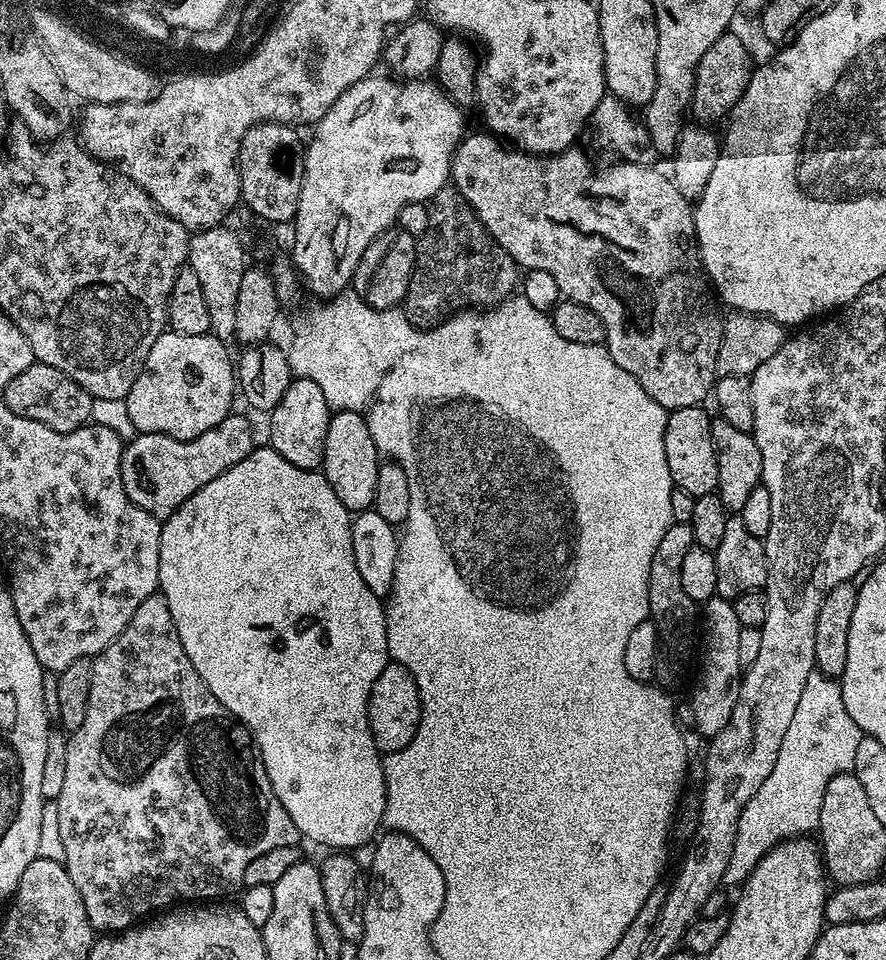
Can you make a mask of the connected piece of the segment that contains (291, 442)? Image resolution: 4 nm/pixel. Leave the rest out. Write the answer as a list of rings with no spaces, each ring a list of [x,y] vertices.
[[[293,379],[291,386],[282,394],[282,402],[274,406],[274,410],[267,417],[267,443],[286,462],[299,468],[319,469],[324,463],[324,447],[326,446],[326,430],[332,417],[332,412],[326,402],[326,394],[315,382]]]

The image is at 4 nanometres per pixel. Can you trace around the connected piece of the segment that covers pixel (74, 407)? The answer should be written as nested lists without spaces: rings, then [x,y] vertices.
[[[33,362],[2,394],[2,399],[14,414],[22,414],[22,418],[34,418],[34,422],[42,422],[42,426],[50,426],[50,430],[73,432],[83,428],[91,421],[91,406],[94,397],[78,382],[74,382],[62,370],[54,370],[54,366],[46,366]]]

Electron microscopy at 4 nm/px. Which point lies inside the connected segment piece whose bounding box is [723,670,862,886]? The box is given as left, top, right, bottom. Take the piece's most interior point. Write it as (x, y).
(820, 742)

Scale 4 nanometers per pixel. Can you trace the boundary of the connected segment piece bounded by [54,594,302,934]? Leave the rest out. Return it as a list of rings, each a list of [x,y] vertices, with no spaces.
[[[157,594],[146,598],[146,602],[142,602],[138,606],[138,610],[134,610],[134,618],[130,618],[126,630],[122,630],[122,634],[118,634],[118,638],[114,638],[114,642],[110,642],[110,646],[106,646],[106,650],[102,650],[96,656],[91,657],[91,661],[90,702],[86,702],[86,718],[83,720],[82,726],[78,726],[78,730],[67,737],[66,778],[63,779],[62,792],[58,794],[54,803],[58,810],[58,831],[62,837],[62,850],[64,851],[63,866],[70,874],[70,879],[73,880],[74,886],[78,886],[78,894],[82,894],[82,902],[86,906],[86,914],[90,918],[90,926],[97,933],[115,934],[117,932],[123,932],[125,928],[131,928],[133,924],[143,921],[145,918],[151,917],[161,910],[171,909],[181,902],[215,901],[212,900],[215,896],[224,896],[231,888],[237,887],[236,889],[239,889],[243,885],[246,866],[250,866],[250,861],[253,858],[258,858],[258,854],[266,854],[266,850],[275,850],[278,846],[299,845],[301,843],[302,837],[298,826],[294,826],[290,814],[286,814],[282,802],[278,802],[278,798],[270,786],[270,778],[266,774],[266,766],[260,761],[260,753],[253,741],[252,733],[249,732],[246,725],[241,724],[235,716],[228,713],[222,706],[222,702],[218,702],[218,698],[214,698],[214,694],[210,694],[206,682],[202,682],[198,670],[194,670],[194,662],[190,662],[186,650],[182,650],[182,642],[178,638],[178,630],[174,626],[174,618],[170,618],[170,606],[166,606],[163,596]]]

